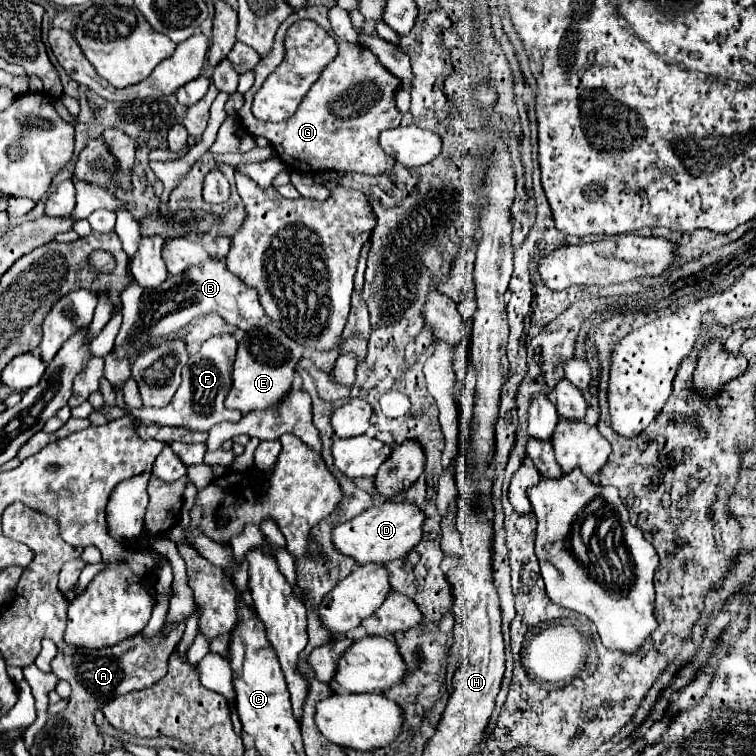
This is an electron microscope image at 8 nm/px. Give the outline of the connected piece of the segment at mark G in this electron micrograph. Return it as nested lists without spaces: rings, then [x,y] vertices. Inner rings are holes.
[[[308,6],[291,14],[278,28],[274,38],[272,52],[260,60],[260,64],[254,68],[256,82],[254,86],[244,94],[246,102],[238,110],[240,122],[250,134],[254,136],[266,136],[278,156],[286,162],[290,170],[300,172],[320,172],[320,170],[338,170],[338,172],[360,172],[360,174],[388,174],[394,166],[394,158],[386,156],[382,152],[382,146],[378,146],[378,136],[384,130],[398,128],[402,114],[396,110],[394,94],[400,86],[400,80],[392,76],[380,62],[374,52],[370,52],[366,46],[350,46],[348,42],[340,40],[328,20],[328,6]],[[298,20],[314,20],[326,32],[330,32],[338,42],[338,56],[334,62],[330,62],[322,76],[316,80],[316,84],[310,88],[308,96],[300,102],[296,114],[286,122],[262,122],[254,118],[250,112],[252,98],[258,92],[258,88],[264,84],[264,78],[268,78],[270,72],[284,60],[284,37],[288,28]]]

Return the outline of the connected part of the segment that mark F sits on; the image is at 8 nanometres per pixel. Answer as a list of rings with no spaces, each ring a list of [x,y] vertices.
[[[220,334],[208,338],[202,348],[188,358],[186,368],[182,368],[182,384],[178,392],[174,394],[172,402],[166,408],[140,408],[132,410],[136,418],[140,418],[144,424],[156,422],[162,426],[172,426],[172,428],[186,428],[186,430],[196,430],[196,432],[208,432],[214,424],[230,420],[238,422],[242,414],[238,410],[228,410],[224,406],[226,392],[230,392],[230,380],[232,380],[232,366],[234,366],[234,356],[236,356],[236,338],[232,334]]]

